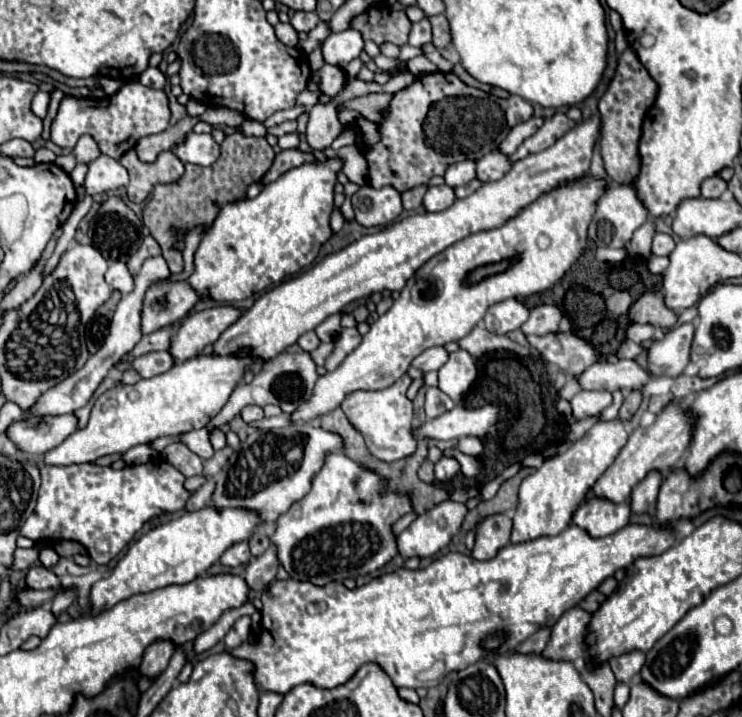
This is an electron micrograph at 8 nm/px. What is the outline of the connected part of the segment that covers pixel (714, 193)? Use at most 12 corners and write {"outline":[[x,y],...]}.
{"outline":[[718,175],[702,181],[702,197],[714,199],[726,191]]}

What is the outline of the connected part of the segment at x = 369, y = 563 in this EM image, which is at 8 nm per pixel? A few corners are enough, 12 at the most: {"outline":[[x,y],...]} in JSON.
{"outline":[[328,453],[270,541],[318,587],[398,553],[410,491]]}

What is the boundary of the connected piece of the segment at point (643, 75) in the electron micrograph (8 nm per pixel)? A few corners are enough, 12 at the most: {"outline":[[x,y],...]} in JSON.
{"outline":[[628,47],[598,111],[608,177],[632,185],[658,85]]}

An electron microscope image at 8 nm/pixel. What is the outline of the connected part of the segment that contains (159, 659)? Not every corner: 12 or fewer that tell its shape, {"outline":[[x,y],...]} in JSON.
{"outline":[[154,641],[142,655],[140,675],[158,677],[174,643]]}

